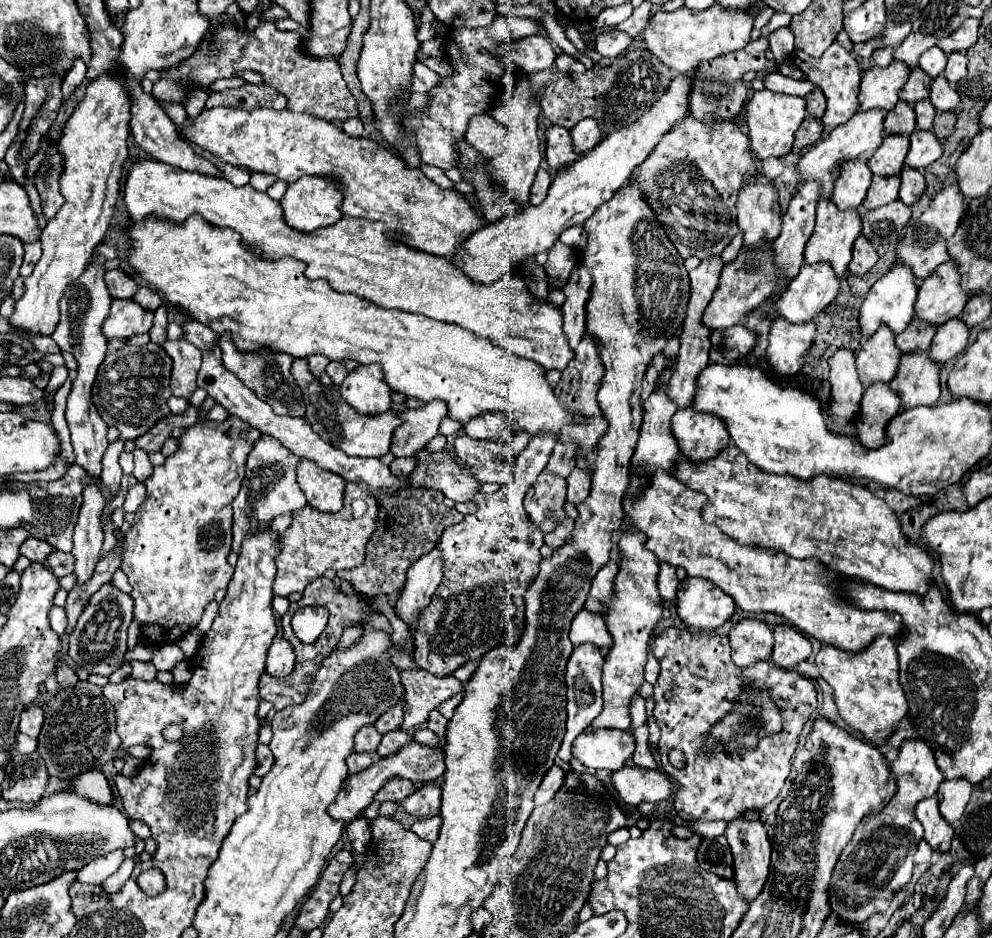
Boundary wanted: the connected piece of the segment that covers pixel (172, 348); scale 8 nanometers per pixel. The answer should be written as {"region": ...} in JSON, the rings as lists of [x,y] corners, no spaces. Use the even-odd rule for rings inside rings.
{"region":[[[182,335],[176,341],[164,341],[162,347],[166,353],[172,357],[172,379],[170,379],[170,389],[172,395],[176,397],[190,397],[190,393],[196,387],[196,373],[202,365],[202,351],[192,345],[186,335]]]}

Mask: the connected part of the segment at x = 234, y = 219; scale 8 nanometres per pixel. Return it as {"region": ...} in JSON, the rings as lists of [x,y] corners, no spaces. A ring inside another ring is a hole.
{"region":[[[140,161],[132,165],[126,177],[124,201],[134,221],[156,217],[158,221],[182,225],[186,217],[198,213],[214,227],[228,227],[240,233],[242,245],[248,249],[258,247],[264,261],[296,257],[308,265],[306,275],[310,279],[324,277],[334,289],[354,293],[380,307],[406,309],[438,321],[456,323],[480,337],[488,337],[494,345],[518,357],[540,363],[548,371],[562,371],[574,359],[574,351],[562,331],[562,309],[548,299],[534,301],[536,297],[528,293],[518,273],[504,275],[490,285],[474,283],[450,259],[412,249],[396,241],[396,237],[388,237],[378,223],[342,217],[334,225],[302,233],[284,223],[280,203],[252,185],[234,187],[222,177],[190,173],[162,161]]]}

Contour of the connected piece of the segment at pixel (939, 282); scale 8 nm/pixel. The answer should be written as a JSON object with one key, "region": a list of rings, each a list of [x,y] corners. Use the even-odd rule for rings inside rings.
{"region":[[[948,261],[920,283],[916,315],[928,323],[942,325],[948,319],[958,317],[968,299],[970,293],[964,293],[964,289],[960,289],[956,263]]]}

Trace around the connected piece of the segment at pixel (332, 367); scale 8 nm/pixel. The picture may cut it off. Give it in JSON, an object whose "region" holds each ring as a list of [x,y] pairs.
{"region":[[[330,361],[326,373],[330,375],[330,379],[332,379],[334,385],[340,385],[348,377],[348,369],[346,369],[346,365],[342,361]]]}

